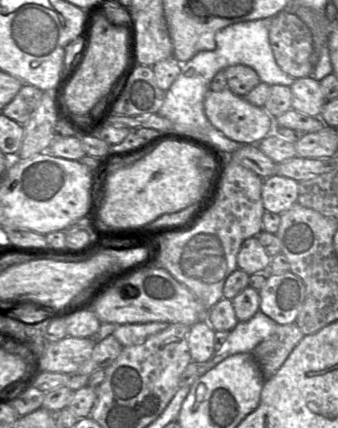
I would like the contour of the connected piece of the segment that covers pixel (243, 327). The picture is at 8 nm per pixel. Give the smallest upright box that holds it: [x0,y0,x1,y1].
[197,310,279,376]

